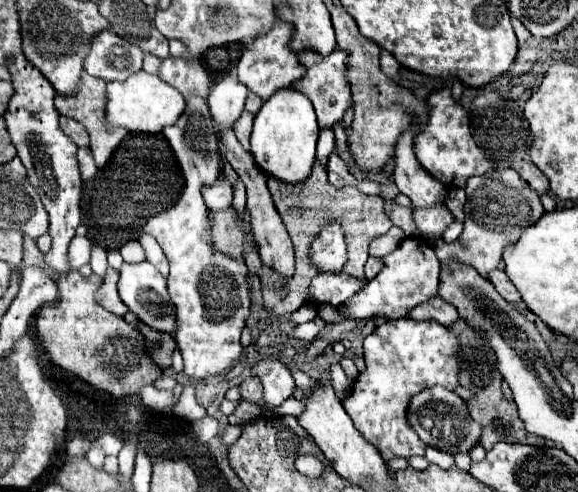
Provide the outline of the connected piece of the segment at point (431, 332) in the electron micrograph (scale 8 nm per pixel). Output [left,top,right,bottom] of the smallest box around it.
[343,319,459,463]

